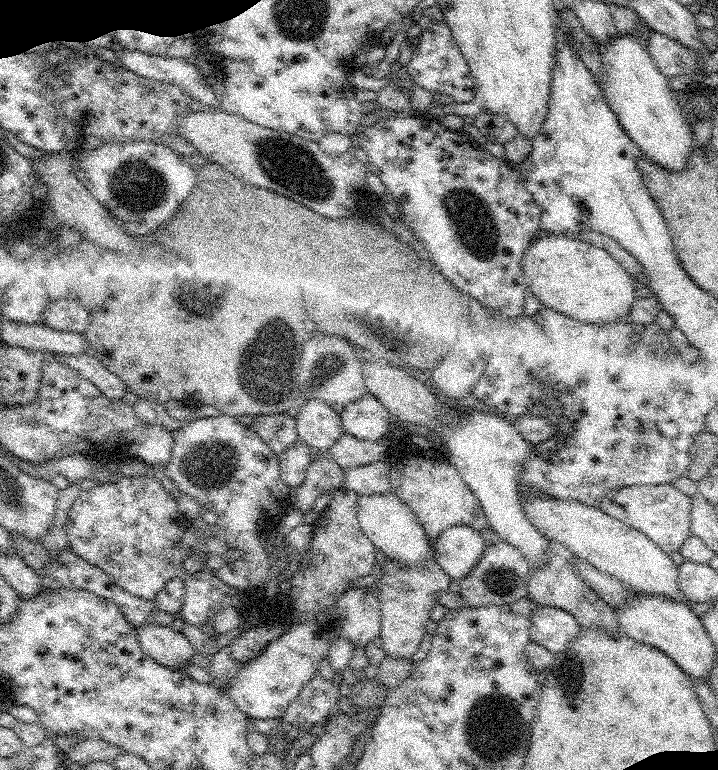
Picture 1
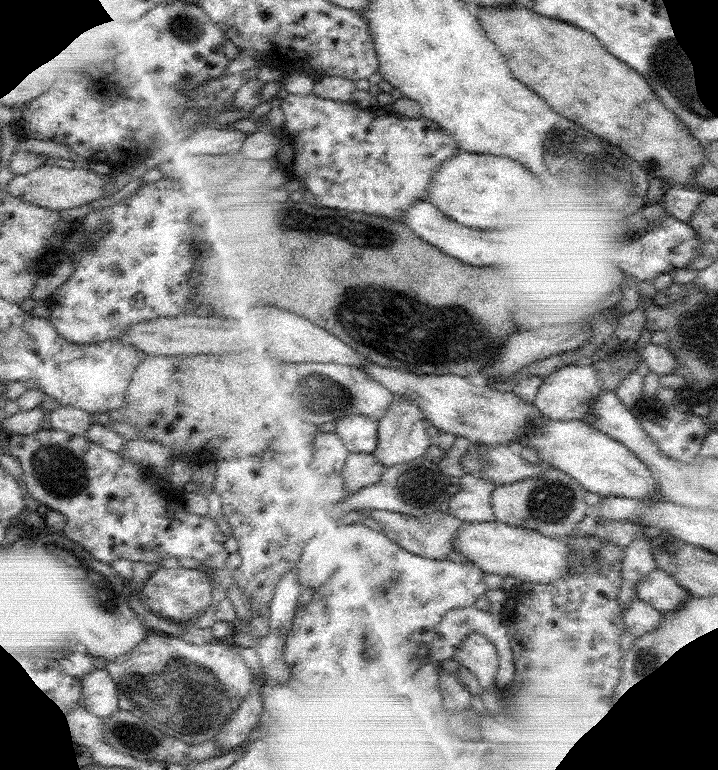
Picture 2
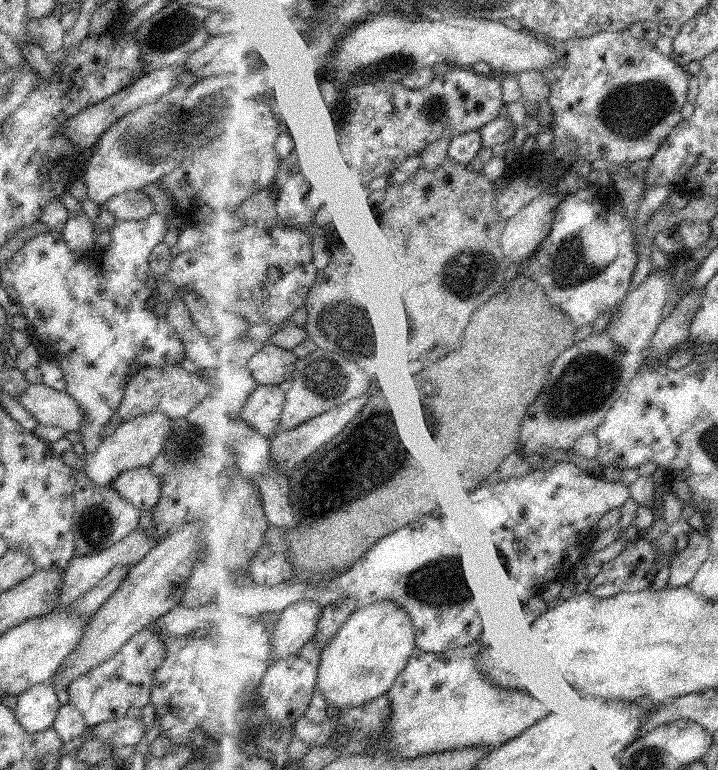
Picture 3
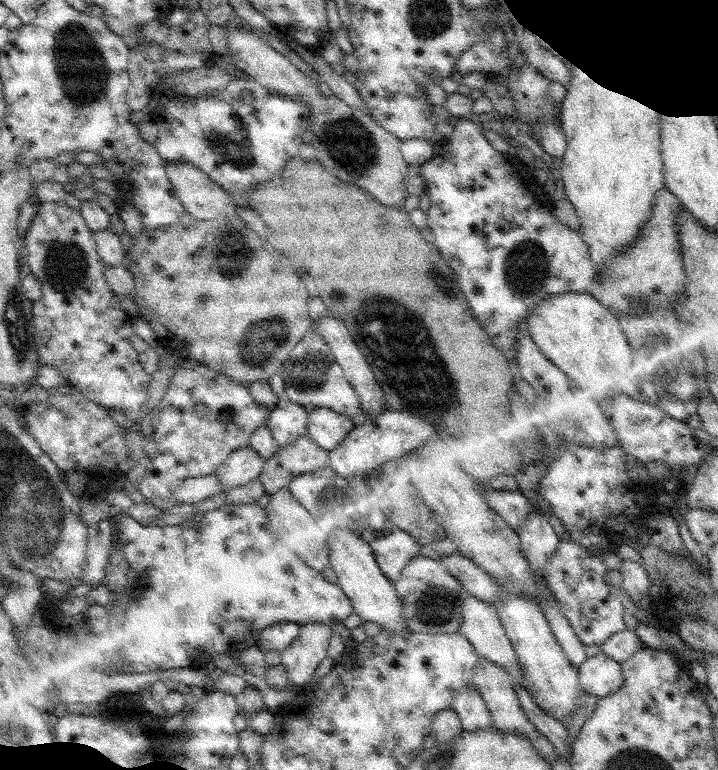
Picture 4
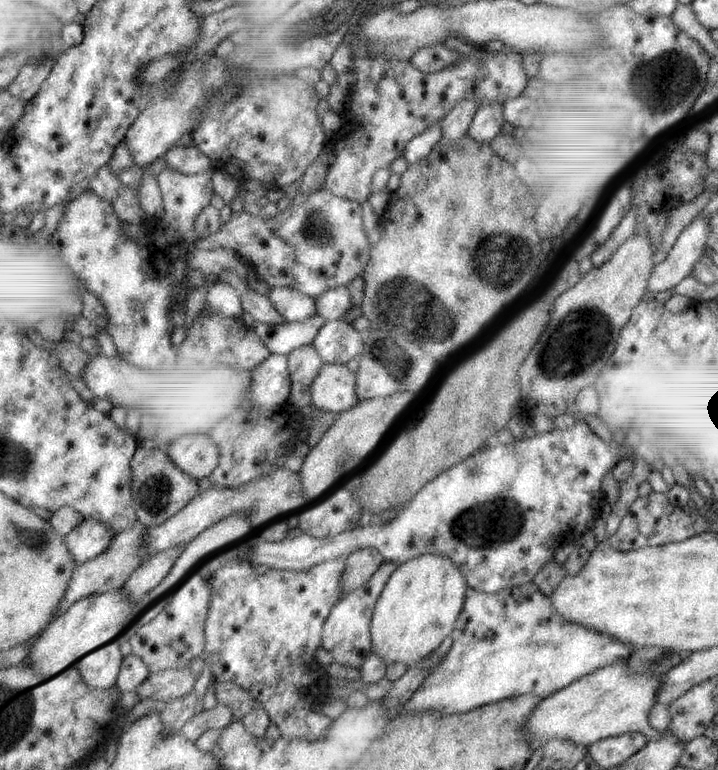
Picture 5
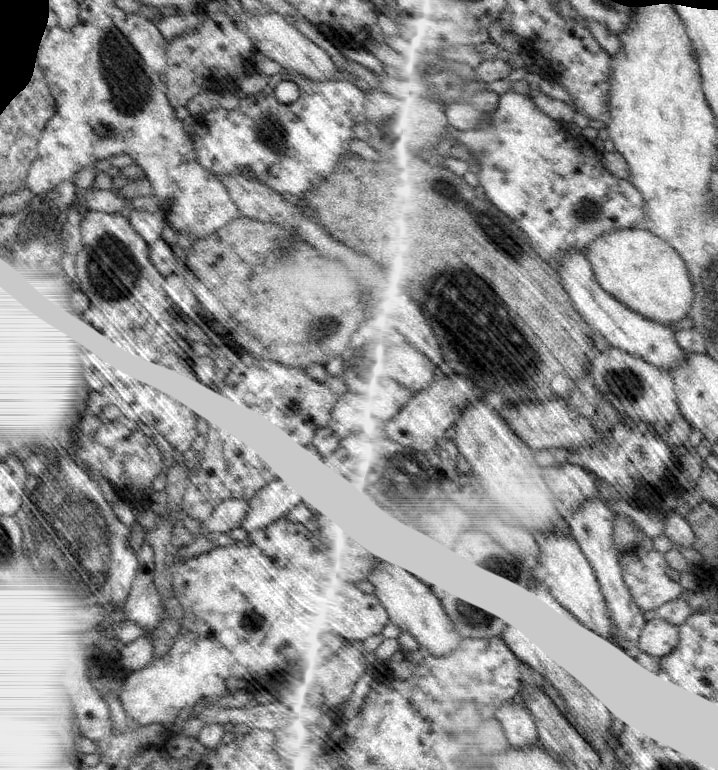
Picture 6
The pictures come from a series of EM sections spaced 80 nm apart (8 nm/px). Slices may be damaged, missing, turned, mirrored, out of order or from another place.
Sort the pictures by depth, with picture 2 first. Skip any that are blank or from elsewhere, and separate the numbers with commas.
2, 6, 4, 3, 5, 1

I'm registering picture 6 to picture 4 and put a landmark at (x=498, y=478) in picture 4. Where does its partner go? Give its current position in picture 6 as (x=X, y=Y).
(x=550, y=445)

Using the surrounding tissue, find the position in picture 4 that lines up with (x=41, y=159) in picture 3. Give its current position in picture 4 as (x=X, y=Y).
(x=43, y=624)

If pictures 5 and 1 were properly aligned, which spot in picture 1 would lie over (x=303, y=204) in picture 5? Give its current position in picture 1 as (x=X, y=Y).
(x=192, y=485)

